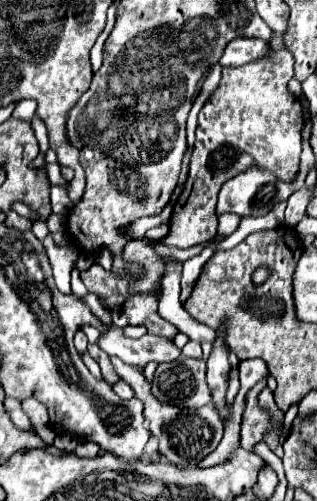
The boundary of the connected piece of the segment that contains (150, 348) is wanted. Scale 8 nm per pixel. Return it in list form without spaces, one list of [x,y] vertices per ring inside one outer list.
[[[115,324],[107,328],[97,340],[97,346],[111,356],[119,356],[123,362],[137,368],[145,368],[147,362],[171,362],[181,356],[181,350],[173,344],[173,338],[145,334],[139,340],[127,338],[123,330]]]

